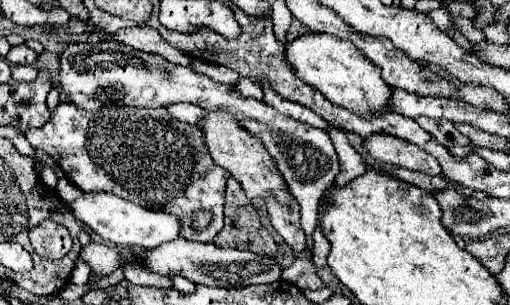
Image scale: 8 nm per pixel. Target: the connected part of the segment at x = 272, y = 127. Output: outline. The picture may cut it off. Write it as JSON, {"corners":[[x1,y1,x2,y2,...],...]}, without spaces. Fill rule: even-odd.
{"corners":[[115,40,99,44,69,44,61,54,57,86,69,102,89,112,97,112,109,106,159,108,175,102,191,102,205,110,229,110,235,114,241,128,259,138,271,154,277,170,301,206,301,226,305,234,313,234,317,226,319,200,333,186,337,174,341,172,333,142,323,130,279,114,265,102,245,98,231,84,215,82,189,66,171,64,157,54,141,52]]}

